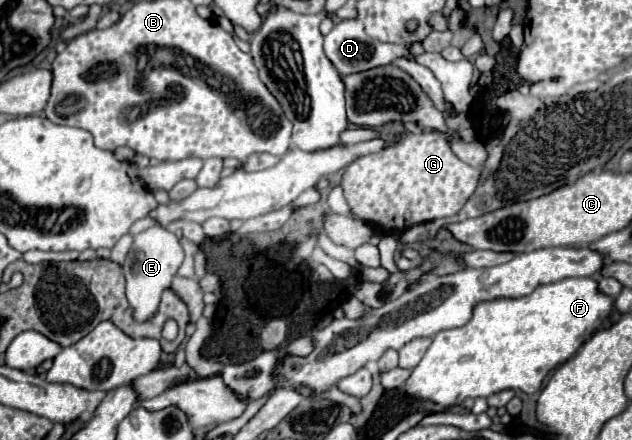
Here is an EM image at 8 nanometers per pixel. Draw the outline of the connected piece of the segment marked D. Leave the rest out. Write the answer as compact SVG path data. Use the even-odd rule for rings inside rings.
M340 20L330 30L330 34L324 36L324 52L342 76L354 74L354 72L364 72L364 70L370 70L376 66L386 66L386 64L392 64L398 56L406 56L406 50L400 44L382 44L382 42L370 38L364 32L364 26L360 20Z

